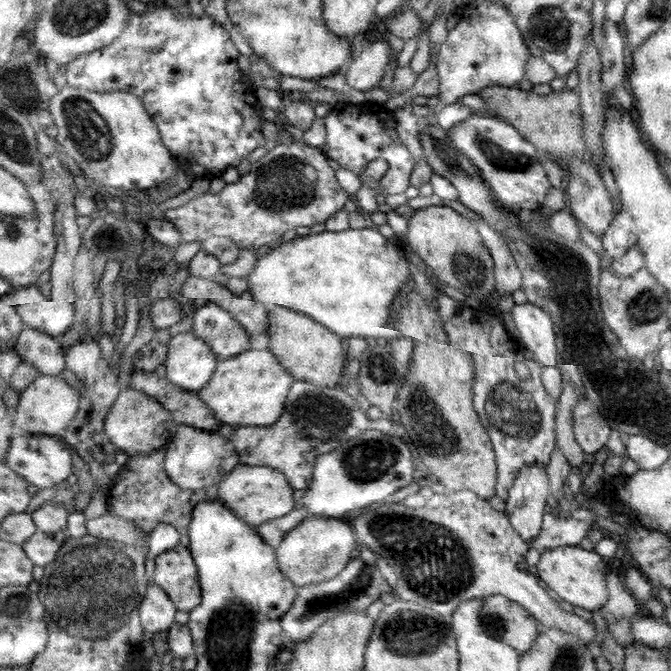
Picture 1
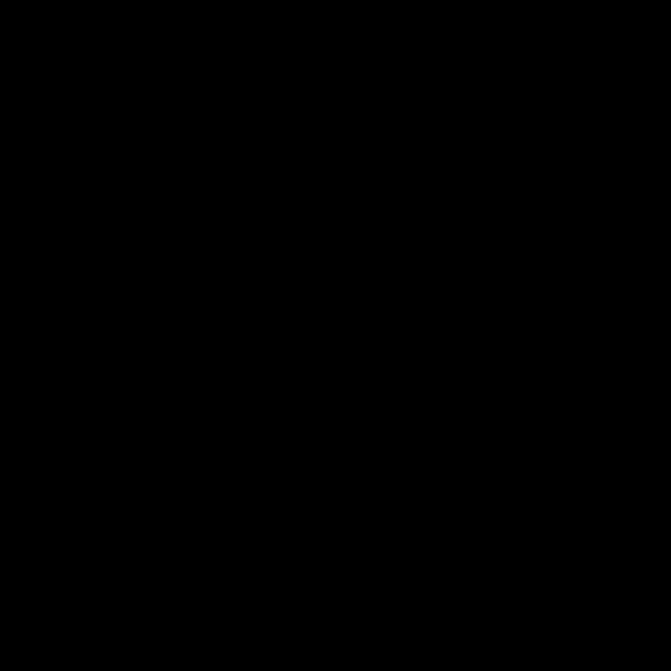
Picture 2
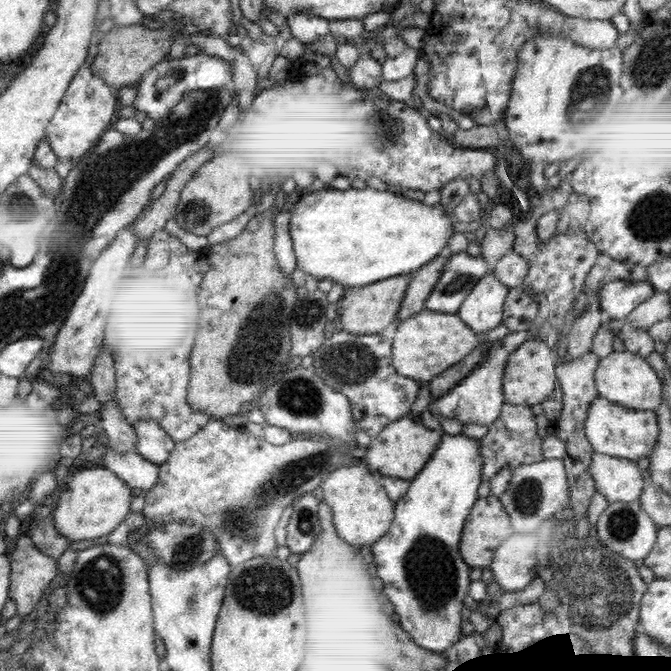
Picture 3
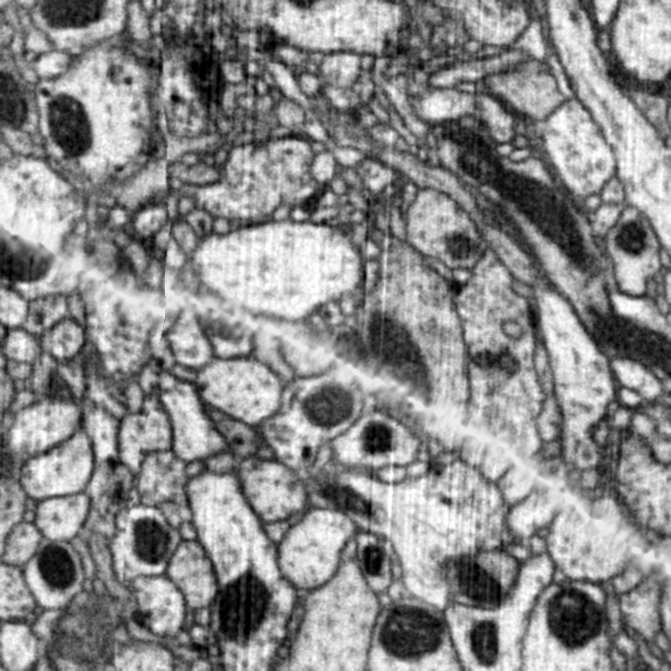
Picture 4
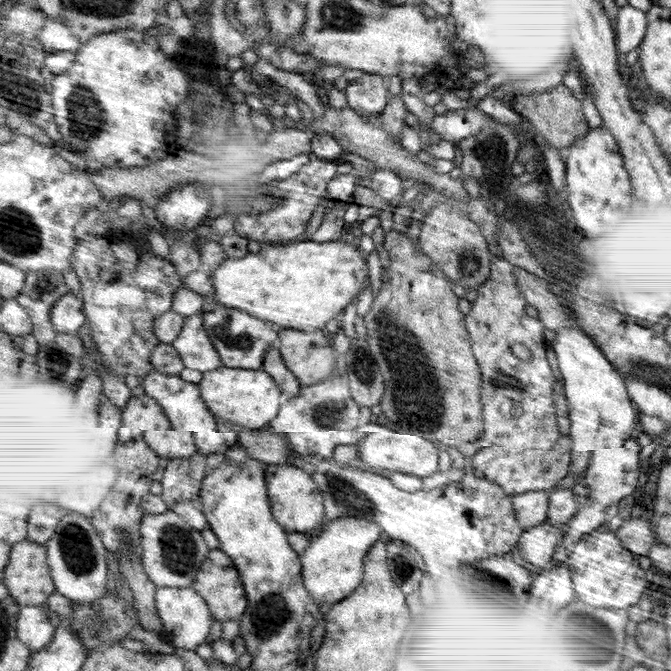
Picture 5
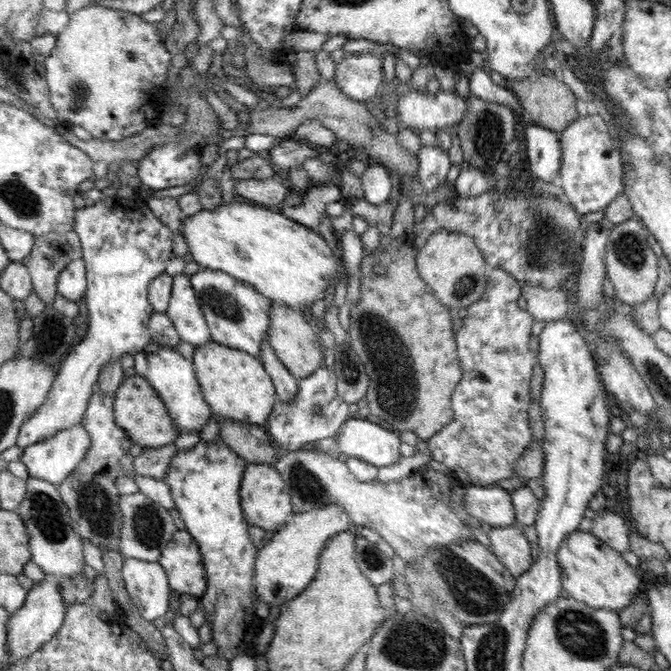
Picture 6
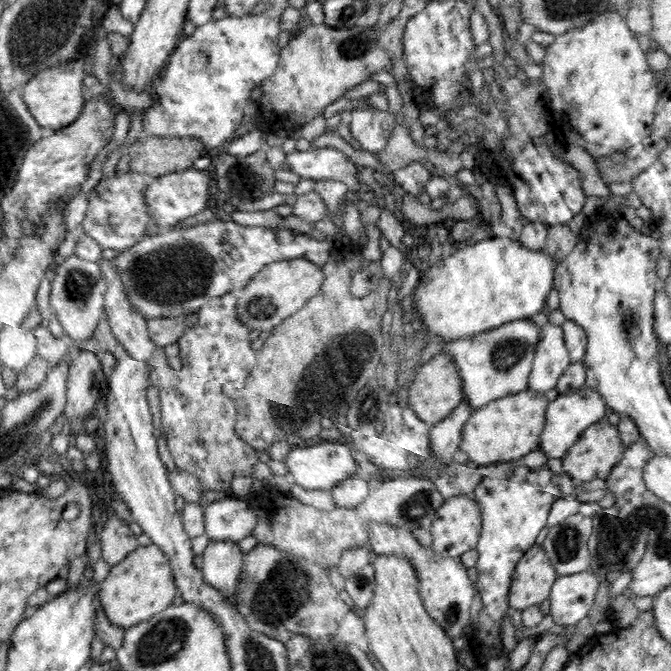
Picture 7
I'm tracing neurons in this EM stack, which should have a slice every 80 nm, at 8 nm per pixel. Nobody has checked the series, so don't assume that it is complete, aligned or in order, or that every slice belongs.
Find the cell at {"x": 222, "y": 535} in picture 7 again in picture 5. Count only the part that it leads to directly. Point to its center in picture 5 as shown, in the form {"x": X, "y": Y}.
{"x": 533, "y": 509}

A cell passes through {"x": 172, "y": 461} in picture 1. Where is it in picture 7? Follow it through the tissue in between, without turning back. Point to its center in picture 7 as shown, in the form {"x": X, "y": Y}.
{"x": 565, "y": 418}

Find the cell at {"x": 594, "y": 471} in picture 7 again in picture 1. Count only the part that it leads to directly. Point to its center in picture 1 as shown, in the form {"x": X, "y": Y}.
{"x": 139, "y": 426}

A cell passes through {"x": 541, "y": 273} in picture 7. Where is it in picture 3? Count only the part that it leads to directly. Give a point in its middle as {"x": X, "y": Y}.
{"x": 354, "y": 237}

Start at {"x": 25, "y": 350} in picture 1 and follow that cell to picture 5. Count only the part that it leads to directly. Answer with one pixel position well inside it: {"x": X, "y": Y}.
{"x": 16, "y": 320}

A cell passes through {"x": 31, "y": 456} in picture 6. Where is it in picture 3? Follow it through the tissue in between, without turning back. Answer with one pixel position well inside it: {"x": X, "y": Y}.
{"x": 619, "y": 481}

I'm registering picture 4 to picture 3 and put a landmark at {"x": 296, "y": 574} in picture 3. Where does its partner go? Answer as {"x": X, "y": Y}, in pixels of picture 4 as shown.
{"x": 379, "y": 614}

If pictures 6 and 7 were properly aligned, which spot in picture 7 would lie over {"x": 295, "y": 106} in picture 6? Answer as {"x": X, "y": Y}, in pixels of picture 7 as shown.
{"x": 425, "y": 143}

